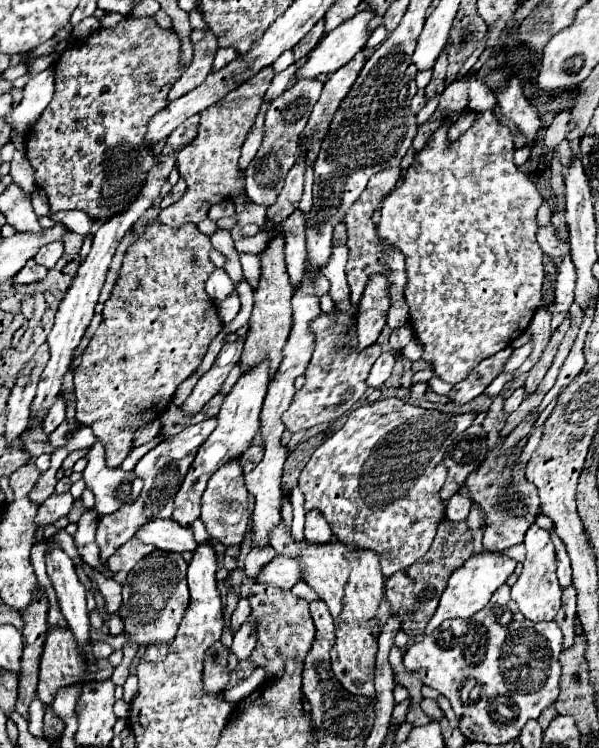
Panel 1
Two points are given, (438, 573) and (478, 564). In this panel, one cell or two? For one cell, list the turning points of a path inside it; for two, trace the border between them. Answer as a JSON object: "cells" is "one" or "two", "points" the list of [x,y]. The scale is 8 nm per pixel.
{"cells":"two","points":[[435,613],[450,576],[454,573],[454,570],[463,566],[464,562],[467,562],[468,558],[471,558],[475,553]]}

